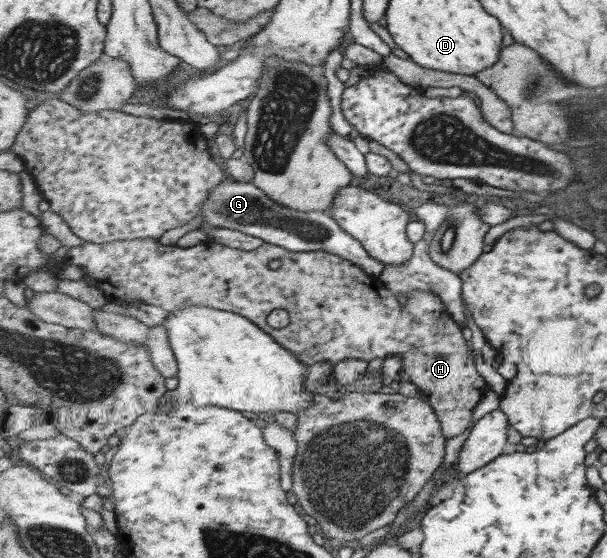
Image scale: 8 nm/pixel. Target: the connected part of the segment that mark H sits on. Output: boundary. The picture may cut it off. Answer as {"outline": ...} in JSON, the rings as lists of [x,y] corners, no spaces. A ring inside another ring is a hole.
{"outline":[[[141,238],[136,240],[112,241],[104,244],[85,241],[82,246],[70,248],[65,258],[66,263],[78,265],[81,269],[84,269],[86,275],[90,277],[88,281],[99,288],[111,302],[117,303],[117,301],[120,301],[120,303],[131,303],[132,301],[142,301],[149,305],[158,305],[168,312],[182,309],[182,307],[190,307],[190,305],[204,305],[205,307],[212,307],[213,309],[231,311],[239,315],[243,314],[243,317],[247,317],[247,319],[253,321],[258,327],[265,330],[266,333],[269,333],[279,342],[279,345],[283,345],[287,351],[291,351],[299,361],[305,362],[308,367],[323,361],[329,361],[333,363],[333,365],[337,365],[337,363],[345,361],[346,359],[360,360],[368,363],[373,361],[373,359],[383,360],[391,357],[399,357],[403,363],[401,376],[404,374],[408,375],[409,382],[417,386],[424,395],[424,398],[434,406],[434,410],[438,413],[439,419],[441,420],[443,433],[449,439],[451,439],[451,437],[457,437],[457,435],[461,435],[463,431],[469,429],[469,425],[473,423],[473,411],[475,411],[475,407],[479,405],[479,401],[485,397],[487,383],[485,383],[485,379],[479,375],[479,371],[477,371],[477,367],[475,367],[475,355],[472,354],[473,350],[471,346],[467,347],[467,342],[469,341],[463,337],[463,331],[461,331],[462,327],[454,321],[452,314],[448,312],[446,305],[434,291],[414,289],[407,293],[405,298],[400,298],[390,289],[386,289],[379,277],[369,275],[362,267],[355,265],[352,261],[340,255],[329,253],[328,251],[292,252],[280,245],[273,245],[267,242],[262,242],[261,246],[255,250],[244,251],[210,242],[208,239],[196,246],[181,248],[176,244],[161,245],[159,240],[155,238]],[[273,259],[280,259],[281,263],[275,271],[269,267],[269,263],[271,263]],[[279,308],[289,313],[290,324],[283,329],[275,330],[267,323],[267,317],[271,315],[271,311],[275,311],[275,309]]]}

